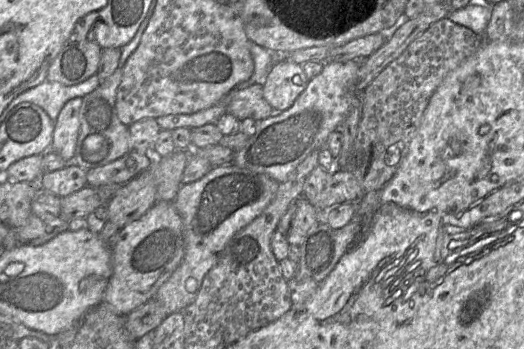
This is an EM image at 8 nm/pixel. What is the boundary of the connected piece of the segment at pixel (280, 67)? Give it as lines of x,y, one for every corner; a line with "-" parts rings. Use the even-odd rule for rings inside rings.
277,60
263,83
263,96
276,112
290,108
309,83
302,66

